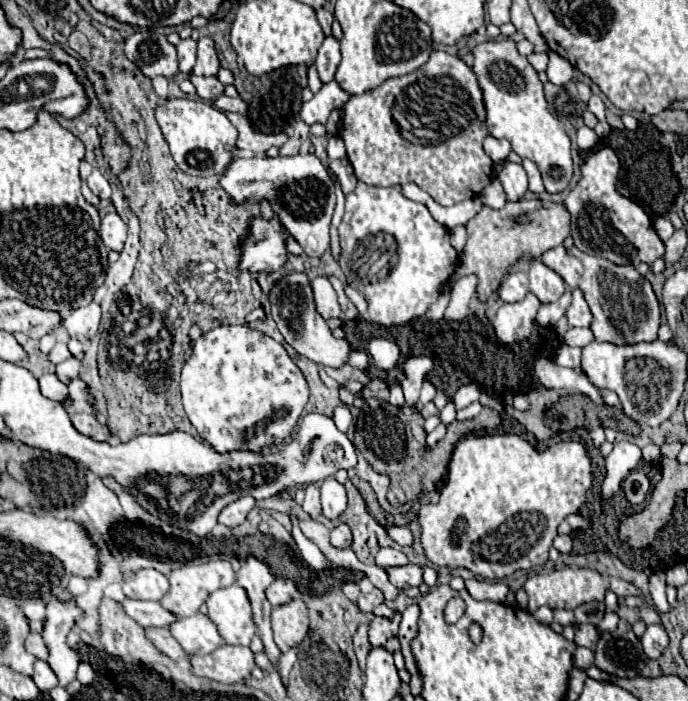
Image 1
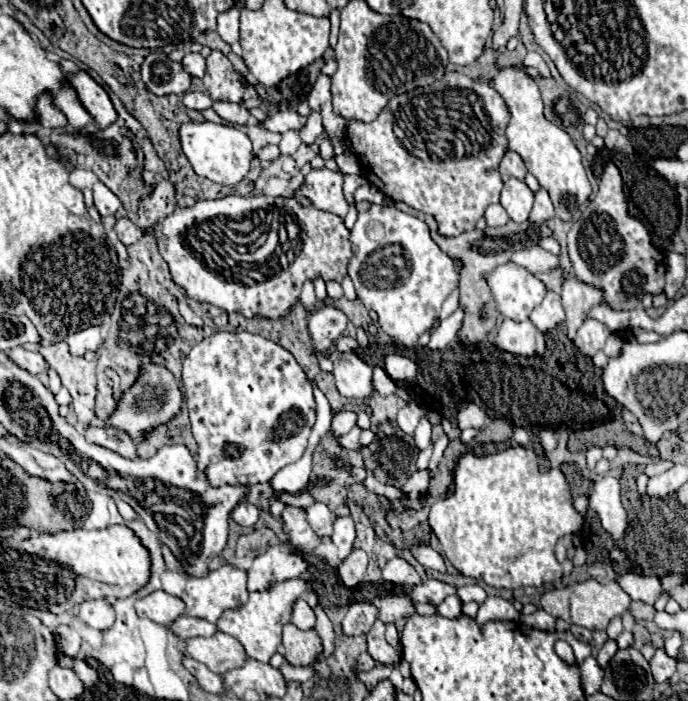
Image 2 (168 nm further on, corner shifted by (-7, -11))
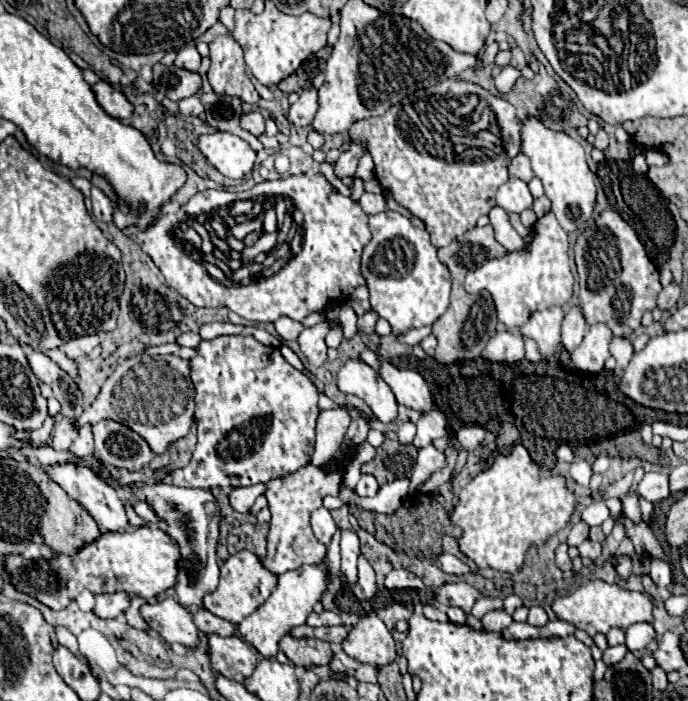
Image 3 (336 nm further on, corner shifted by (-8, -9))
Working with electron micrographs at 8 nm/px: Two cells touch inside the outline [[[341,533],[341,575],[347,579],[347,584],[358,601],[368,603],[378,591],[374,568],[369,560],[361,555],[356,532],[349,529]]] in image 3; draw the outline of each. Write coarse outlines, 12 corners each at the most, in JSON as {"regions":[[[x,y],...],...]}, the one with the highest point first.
{"regions":[[[343,530],[340,542],[341,575],[349,586],[357,579],[361,555],[358,535]],[[365,556],[357,561],[351,592],[363,603],[377,594],[374,568]]]}

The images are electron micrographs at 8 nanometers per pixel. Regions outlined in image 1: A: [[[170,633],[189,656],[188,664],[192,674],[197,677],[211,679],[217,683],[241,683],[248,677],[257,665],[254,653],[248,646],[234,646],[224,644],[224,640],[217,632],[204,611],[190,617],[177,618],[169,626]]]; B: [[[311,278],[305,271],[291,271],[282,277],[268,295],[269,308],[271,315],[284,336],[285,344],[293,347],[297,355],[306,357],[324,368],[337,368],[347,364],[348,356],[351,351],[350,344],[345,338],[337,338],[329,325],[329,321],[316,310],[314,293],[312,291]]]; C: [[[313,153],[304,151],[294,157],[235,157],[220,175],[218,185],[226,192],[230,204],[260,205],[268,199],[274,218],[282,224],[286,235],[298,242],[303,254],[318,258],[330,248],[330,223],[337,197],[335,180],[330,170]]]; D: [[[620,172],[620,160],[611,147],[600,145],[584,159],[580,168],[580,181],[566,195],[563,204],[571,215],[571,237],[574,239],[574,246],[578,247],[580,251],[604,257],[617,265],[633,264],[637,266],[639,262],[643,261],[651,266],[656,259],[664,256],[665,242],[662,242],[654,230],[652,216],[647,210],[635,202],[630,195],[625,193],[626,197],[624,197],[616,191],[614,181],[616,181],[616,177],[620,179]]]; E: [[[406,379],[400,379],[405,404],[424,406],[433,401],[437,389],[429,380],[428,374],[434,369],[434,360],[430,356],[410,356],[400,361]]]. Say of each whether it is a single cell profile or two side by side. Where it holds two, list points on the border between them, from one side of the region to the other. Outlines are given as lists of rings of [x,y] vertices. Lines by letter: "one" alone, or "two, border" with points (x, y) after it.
A: two, border (223, 644), (220, 644), (210, 652), (189, 656)
B: one
C: one
D: one
E: two, border (427, 376), (422, 381), (418, 393), (418, 403), (420, 405)

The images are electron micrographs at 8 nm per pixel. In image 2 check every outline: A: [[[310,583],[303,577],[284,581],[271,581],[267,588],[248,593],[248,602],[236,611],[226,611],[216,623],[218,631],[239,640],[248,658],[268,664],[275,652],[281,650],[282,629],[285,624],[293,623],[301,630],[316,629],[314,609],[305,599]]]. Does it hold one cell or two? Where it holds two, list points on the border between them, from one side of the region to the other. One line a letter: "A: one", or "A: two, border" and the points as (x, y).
A: two, border (304, 598), (302, 597), (294, 602), (290, 618), (291, 622)

